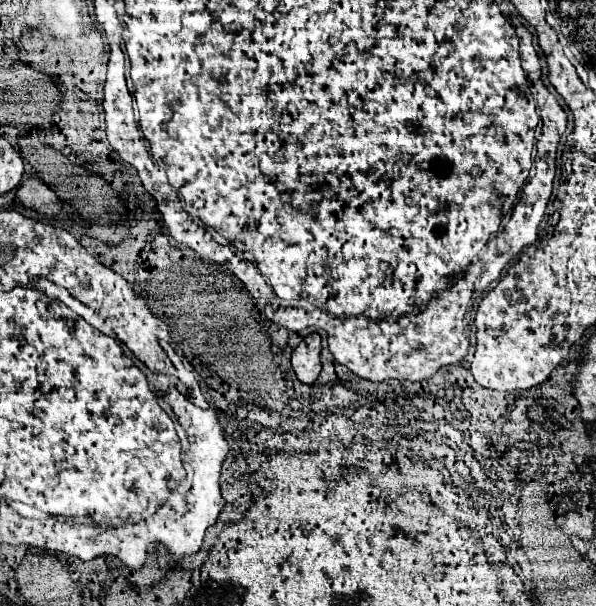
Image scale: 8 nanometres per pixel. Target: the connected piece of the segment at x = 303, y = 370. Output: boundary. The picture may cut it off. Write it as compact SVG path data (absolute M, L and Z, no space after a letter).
M318 333L306 335L302 339L302 343L294 349L292 367L294 367L296 377L306 385L312 385L318 379L318 375L322 371L322 365L320 365L320 335Z

